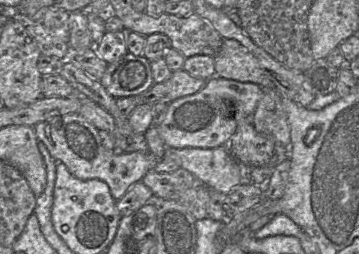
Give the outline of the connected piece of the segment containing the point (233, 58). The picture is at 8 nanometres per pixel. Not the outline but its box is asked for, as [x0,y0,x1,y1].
[214,39,272,88]

